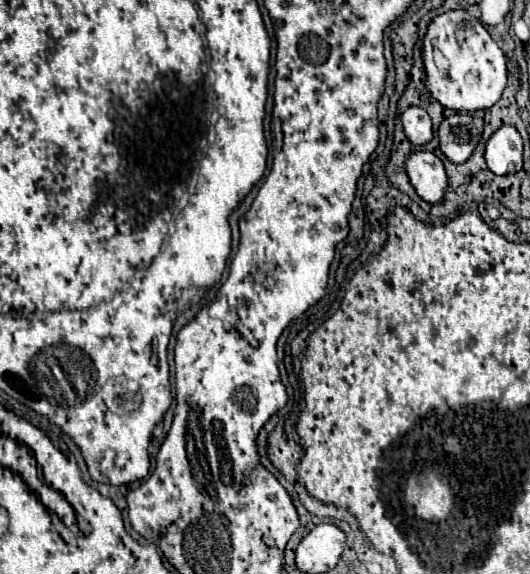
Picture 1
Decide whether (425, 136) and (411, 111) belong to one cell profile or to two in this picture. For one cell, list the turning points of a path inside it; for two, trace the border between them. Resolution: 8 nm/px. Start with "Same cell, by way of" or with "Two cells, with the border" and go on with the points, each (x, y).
Same cell, by way of (418, 127)

